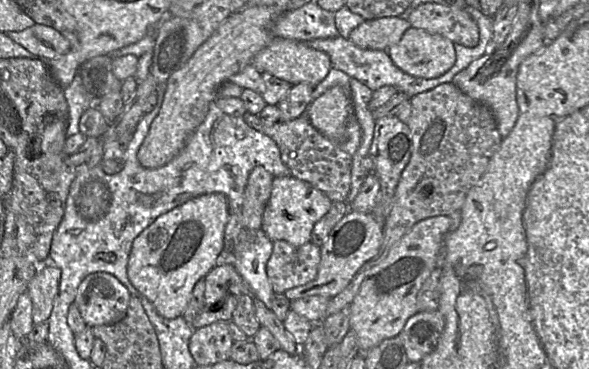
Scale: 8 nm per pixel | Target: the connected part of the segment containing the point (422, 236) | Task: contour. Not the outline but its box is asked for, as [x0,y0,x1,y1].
[350,216,450,353]

